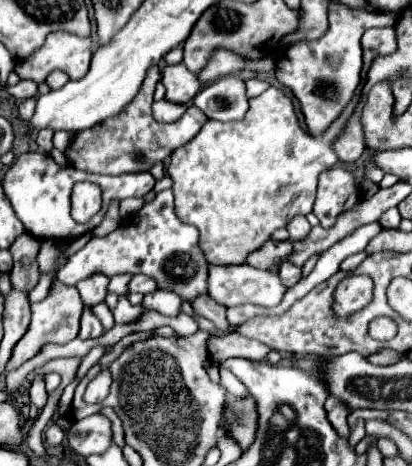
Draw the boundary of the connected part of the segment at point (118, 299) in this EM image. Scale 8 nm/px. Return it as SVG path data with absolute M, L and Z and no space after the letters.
M108 294L106 296L106 304L110 306L116 324L132 324L144 312L142 306L132 306L126 296L118 296L118 294Z

